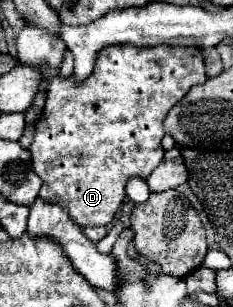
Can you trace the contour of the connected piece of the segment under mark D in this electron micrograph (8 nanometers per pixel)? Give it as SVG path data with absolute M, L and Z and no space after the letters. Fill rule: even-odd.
M110 45L98 53L92 77L76 81L74 75L54 75L48 83L46 107L36 121L34 143L30 147L32 169L42 179L40 197L64 205L72 221L80 227L112 223L126 199L126 179L148 177L162 161L164 149L160 139L164 137L164 119L168 111L188 93L190 87L204 81L206 75L200 49L172 45Z

